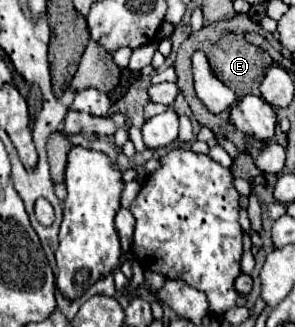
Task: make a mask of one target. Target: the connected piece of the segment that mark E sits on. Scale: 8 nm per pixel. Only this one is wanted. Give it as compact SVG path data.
M213 24L213 26L203 26L203 30L199 30L199 32L193 32L193 34L181 44L181 48L179 48L179 52L177 52L177 60L175 60L177 86L179 86L179 89L185 96L185 100L187 100L190 105L193 111L193 118L195 118L201 126L207 126L207 128L211 128L213 132L219 132L219 134L227 136L227 138L235 144L235 148L237 148L237 158L235 158L233 164L231 164L231 172L233 172L237 178L251 180L251 178L258 176L261 172L259 168L255 166L255 160L251 158L251 154L245 154L245 136L243 136L241 132L237 132L237 130L227 122L227 114L229 114L229 112L211 114L196 96L192 79L191 58L189 58L195 50L203 50L203 52L205 52L205 56L207 56L207 60L209 60L209 64L211 64L213 74L215 74L223 84L227 84L227 86L235 92L237 100L241 100L241 98L247 96L247 94L255 94L255 96L260 97L259 82L261 82L265 70L273 64L273 58L271 58L263 48L259 48L259 46L247 42L243 36L239 36L239 34L235 34L235 32L225 32L225 30L221 28L221 24Z

